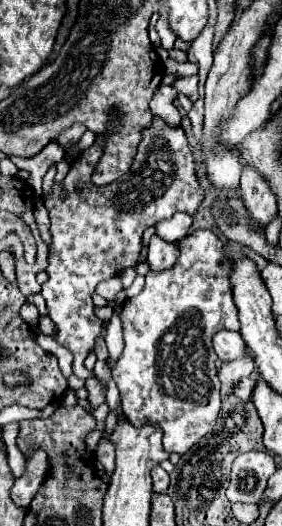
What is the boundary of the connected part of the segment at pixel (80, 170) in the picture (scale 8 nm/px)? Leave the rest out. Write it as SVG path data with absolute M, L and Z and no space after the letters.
M153 116L141 136L139 152L125 176L107 186L95 186L91 182L93 170L103 156L101 144L107 142L107 136L101 134L93 146L73 160L63 184L55 182L51 194L45 198L45 208L51 218L51 244L47 266L49 280L43 284L43 298L49 318L55 322L53 340L73 352L73 374L83 380L91 376L91 372L83 368L83 360L93 352L95 340L103 328L103 322L93 314L95 304L91 302L91 294L95 286L137 262L141 234L149 226L171 218L175 212L193 216L203 200L203 188L197 182L183 128L173 128L163 118Z

